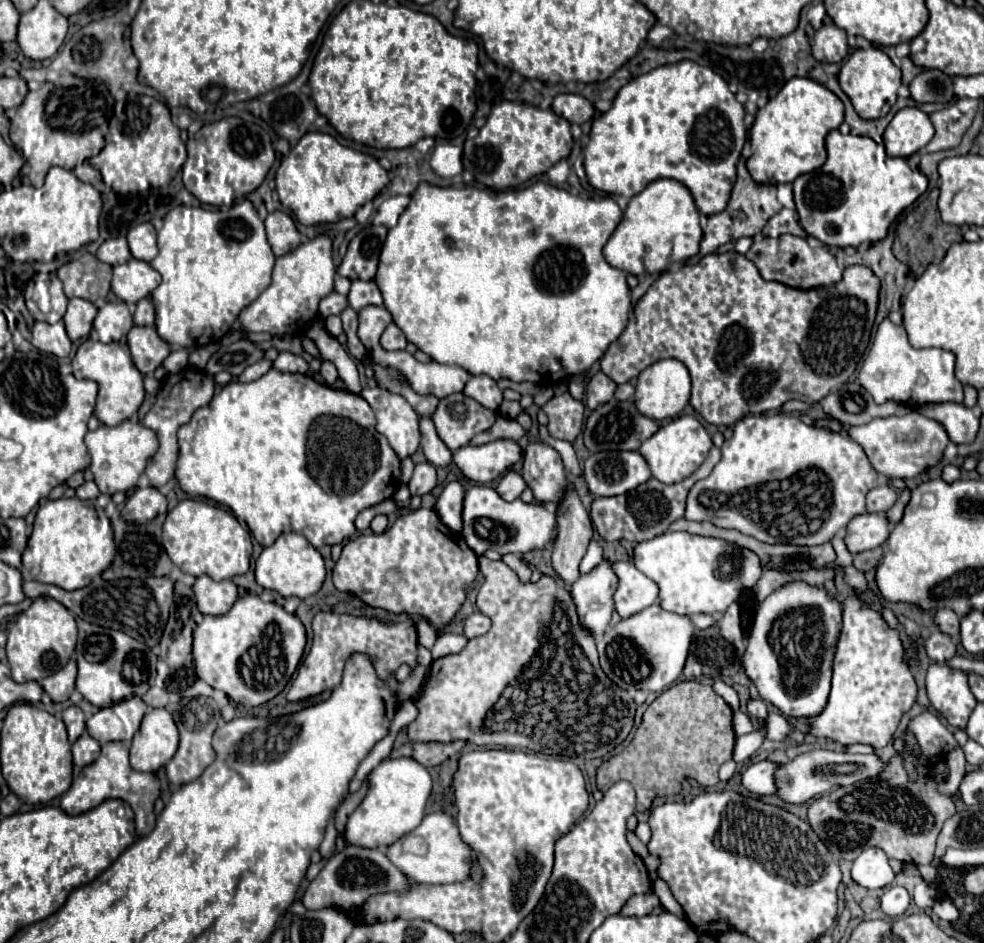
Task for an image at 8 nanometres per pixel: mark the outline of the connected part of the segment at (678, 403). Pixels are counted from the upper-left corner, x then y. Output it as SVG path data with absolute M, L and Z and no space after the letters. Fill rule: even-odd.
M661 359L655 361L653 365L649 365L647 369L641 371L641 375L637 377L637 385L635 385L635 405L637 409L651 419L663 421L663 419L671 419L677 417L683 407L689 403L691 397L691 377L687 367L677 361L677 359Z

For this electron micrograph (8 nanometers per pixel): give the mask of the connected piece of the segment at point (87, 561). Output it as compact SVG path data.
M55 499L39 507L33 533L23 551L23 579L51 583L67 591L87 587L93 577L101 575L113 561L115 543L109 517L83 499Z

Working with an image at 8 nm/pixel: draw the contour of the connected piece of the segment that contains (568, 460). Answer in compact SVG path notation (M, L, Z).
M539 426L539 434L545 443L551 445L561 453L561 459L565 469L567 469L569 473L573 473L573 475L579 477L579 475L581 475L581 465L577 463L577 457L575 457L572 443L551 437L546 426Z

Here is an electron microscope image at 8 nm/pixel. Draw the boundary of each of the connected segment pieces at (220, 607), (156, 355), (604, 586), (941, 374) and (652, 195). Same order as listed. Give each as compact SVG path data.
M209 575L197 577L193 591L203 615L223 615L237 601L237 587L233 581L213 581Z
M135 325L127 335L127 343L133 361L163 361L171 353L169 343L157 335L155 327Z
M603 559L593 571L581 575L571 589L579 619L595 635L601 635L605 631L615 609L613 593L617 591L619 579L611 565L613 561Z
M883 319L877 329L875 341L859 369L861 385L871 393L875 403L897 401L909 407L921 407L925 403L961 403L963 385L955 377L955 355L943 349L915 349L907 339L907 331L901 325Z
M657 179L631 197L619 227L603 247L603 257L609 265L631 275L643 275L643 271L663 273L673 263L681 263L697 255L701 237L699 211L691 191L675 179Z

